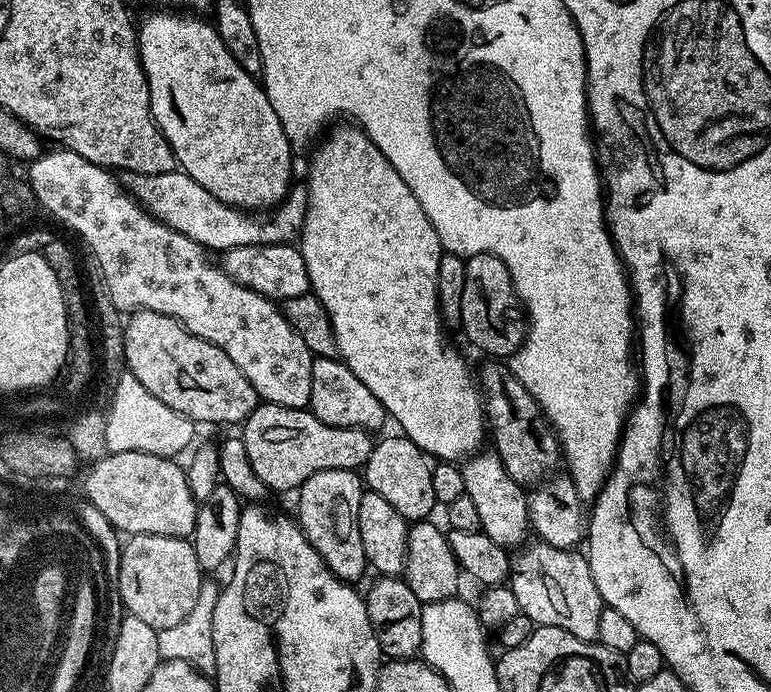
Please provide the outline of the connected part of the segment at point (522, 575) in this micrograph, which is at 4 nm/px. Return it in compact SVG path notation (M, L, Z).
M543 542L535 543L529 543L523 550L517 551L510 564L510 586L514 590L514 598L518 598L521 613L529 616L533 625L558 626L566 630L566 634L574 634L574 638L595 641L598 618L602 618L602 610L606 605L598 594L598 586L594 586L587 555L580 553L579 556L579 551L555 548Z

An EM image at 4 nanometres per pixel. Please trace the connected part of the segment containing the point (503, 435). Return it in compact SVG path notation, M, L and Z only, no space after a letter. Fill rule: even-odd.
M488 362L481 372L478 372L478 387L484 397L486 424L490 436L496 439L494 451L500 455L500 461L506 466L510 478L521 486L536 486L547 481L553 475L556 467L561 467L562 453L560 439L552 423L540 411L540 404L518 382L511 367L504 362Z

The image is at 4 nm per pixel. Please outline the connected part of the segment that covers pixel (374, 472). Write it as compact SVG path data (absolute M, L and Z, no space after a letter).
M403 434L388 436L385 440L377 439L372 445L370 458L362 469L362 480L367 491L386 498L403 520L415 522L427 520L438 508L434 498L433 461L429 453L423 452L418 445Z

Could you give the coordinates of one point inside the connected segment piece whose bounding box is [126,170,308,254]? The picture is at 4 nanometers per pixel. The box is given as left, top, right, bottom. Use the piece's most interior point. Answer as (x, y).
(174, 198)

